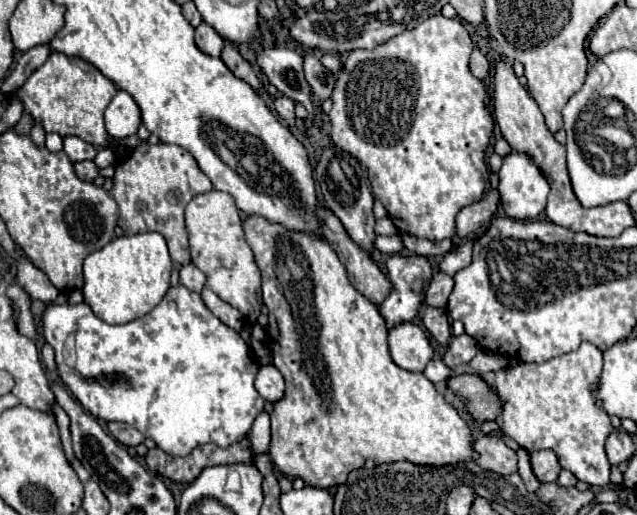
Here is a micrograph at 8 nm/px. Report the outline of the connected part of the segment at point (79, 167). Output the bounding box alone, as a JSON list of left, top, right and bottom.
[73,161,99,181]

